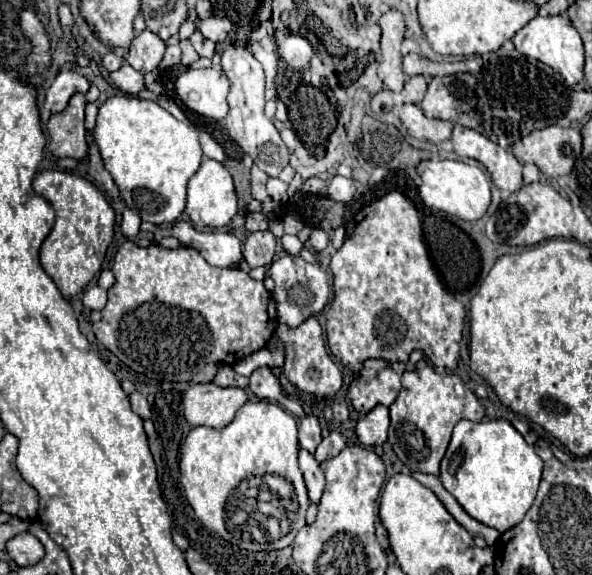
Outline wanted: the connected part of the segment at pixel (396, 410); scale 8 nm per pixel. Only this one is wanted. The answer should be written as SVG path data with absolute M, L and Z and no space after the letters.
M420 360L416 370L406 370L402 374L402 390L390 406L388 442L408 470L438 474L440 460L444 458L452 436L452 428L462 418L474 422L484 418L484 406L478 402L476 394L458 376L438 374L426 360Z

